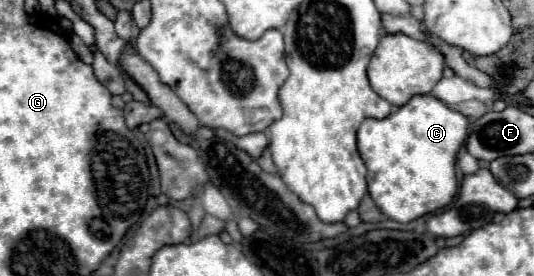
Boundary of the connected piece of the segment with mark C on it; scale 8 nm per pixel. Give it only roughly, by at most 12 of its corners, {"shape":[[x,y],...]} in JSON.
{"shape":[[429,94],[363,120],[375,206],[411,222],[451,204],[469,120]]}

